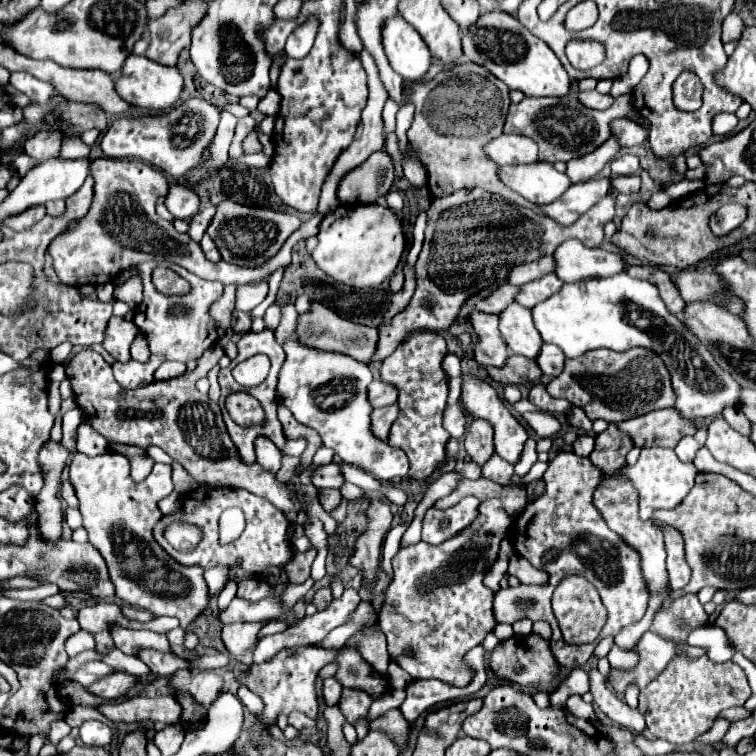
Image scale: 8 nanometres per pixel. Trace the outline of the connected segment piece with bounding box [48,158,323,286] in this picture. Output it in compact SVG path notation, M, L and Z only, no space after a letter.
M96 158L90 164L90 172L96 184L94 184L94 202L88 216L70 222L68 224L70 230L66 234L56 236L54 242L48 246L48 254L54 260L56 274L60 282L68 286L106 284L108 280L114 280L122 270L127 270L144 260L154 260L158 264L178 264L200 278L218 280L222 284L240 286L240 284L262 282L276 268L280 266L286 268L290 264L292 247L301 240L315 236L323 220L323 216L316 213L289 236L284 248L272 260L268 260L268 264L262 264L260 268L240 268L224 260L214 264L204 256L200 244L196 244L188 234L176 232L172 222L162 220L156 214L154 210L156 200L160 198L160 194L162 196L168 194L168 180L160 170L140 160Z

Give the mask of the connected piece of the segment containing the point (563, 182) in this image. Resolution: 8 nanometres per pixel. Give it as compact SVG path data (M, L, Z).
M532 162L532 164L518 164L518 166L500 166L498 178L524 196L530 202L546 204L556 200L566 192L570 180L566 174L554 170L550 162Z

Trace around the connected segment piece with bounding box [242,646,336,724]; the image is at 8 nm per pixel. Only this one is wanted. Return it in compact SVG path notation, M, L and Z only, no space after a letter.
M300 646L300 648L286 648L280 650L272 660L264 662L264 664L252 664L248 668L248 672L242 678L242 684L250 686L252 692L260 694L264 700L264 718L268 724L276 722L278 712L292 712L292 710L300 710L308 716L318 714L318 698L316 698L316 676L320 672L322 666L326 666L328 662L332 662L336 656L336 652L332 650L324 650L318 646Z

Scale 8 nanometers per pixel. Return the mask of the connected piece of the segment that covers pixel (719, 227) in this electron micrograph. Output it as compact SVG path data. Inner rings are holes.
M728 204L712 216L710 228L714 234L724 236L724 234L732 232L734 228L738 228L744 220L746 220L746 208L742 204Z

